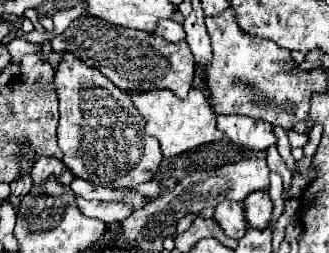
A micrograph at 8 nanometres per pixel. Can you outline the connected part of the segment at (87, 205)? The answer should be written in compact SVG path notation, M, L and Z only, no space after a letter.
M76 196L76 204L82 210L82 214L86 214L88 218L96 218L100 222L104 222L106 226L112 224L120 224L122 220L126 220L134 210L132 206L124 204L124 202L98 202L98 200L84 200Z

